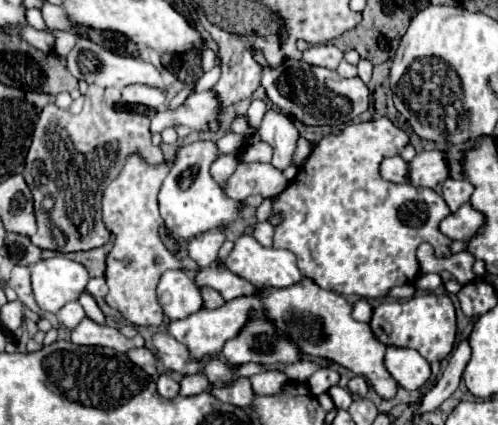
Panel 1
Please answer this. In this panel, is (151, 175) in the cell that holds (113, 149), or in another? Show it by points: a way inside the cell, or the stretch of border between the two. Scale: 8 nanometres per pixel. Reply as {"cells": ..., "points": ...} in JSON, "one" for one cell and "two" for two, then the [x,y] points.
{"cells":"two","points":[[113,240],[111,232],[104,224],[102,216],[102,198],[106,188],[119,176],[128,156],[138,155],[146,164],[151,165],[165,163]]}

